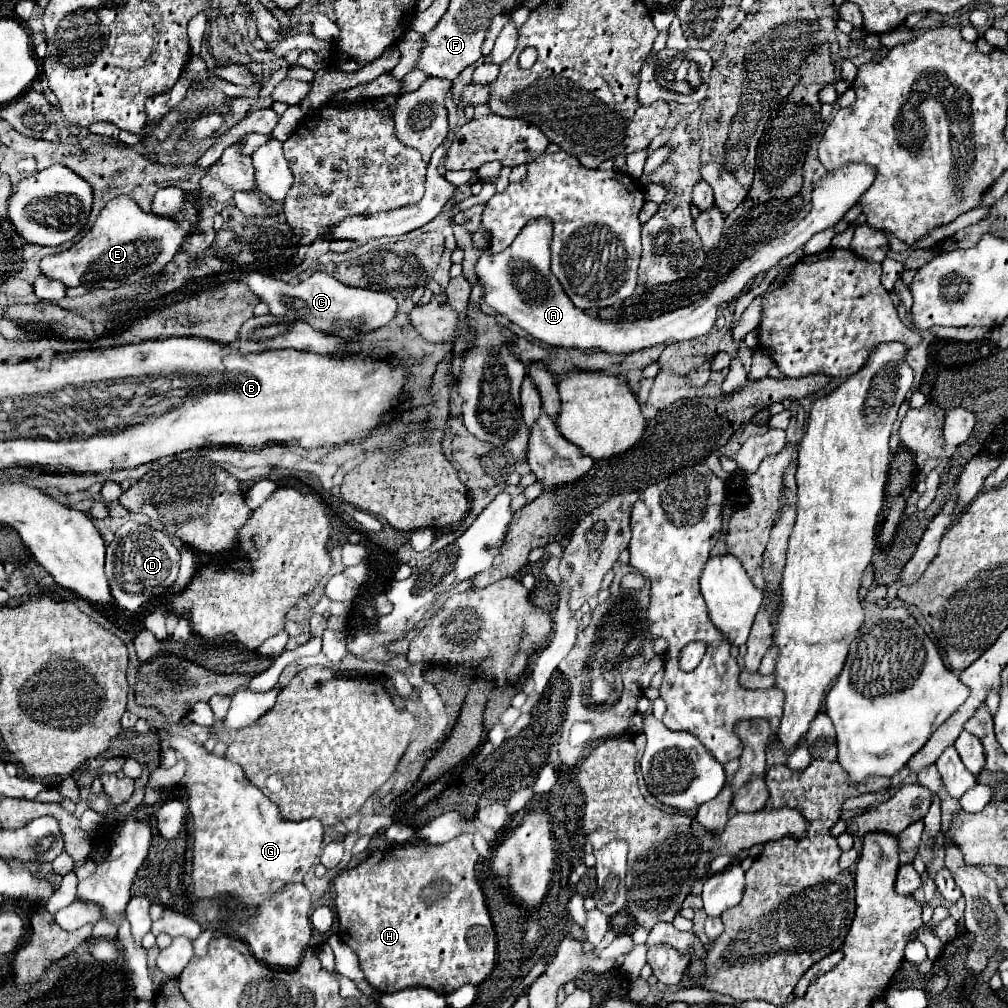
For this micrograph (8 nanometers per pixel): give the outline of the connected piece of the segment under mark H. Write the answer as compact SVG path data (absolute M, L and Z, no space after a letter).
M460 834L454 840L440 844L440 846L430 846L430 844L420 844L420 846L396 846L384 852L372 854L368 860L358 864L352 870L340 872L340 876L334 880L336 888L336 912L338 912L338 936L342 938L344 944L348 944L358 960L360 968L366 974L366 980L378 988L380 992L398 992L408 986L426 986L436 990L438 994L450 994L458 990L464 984L480 984L494 968L494 958L496 958L496 936L494 936L494 926L484 902L484 894L476 882L476 862L478 862L478 852L472 844L472 834Z

